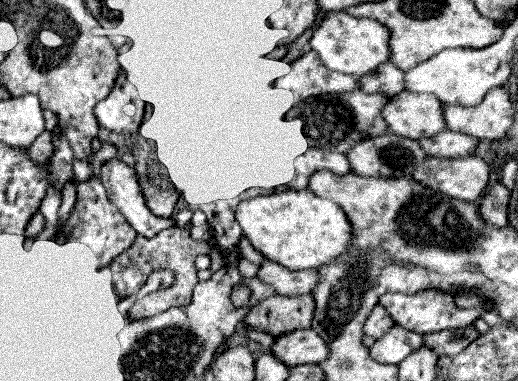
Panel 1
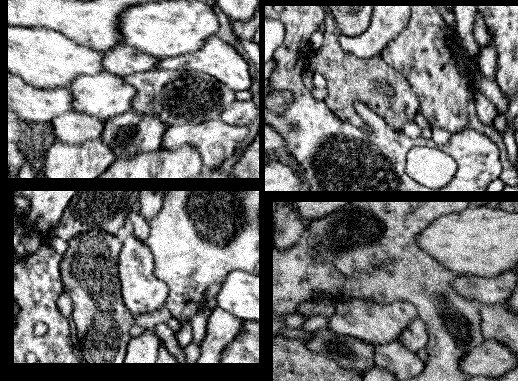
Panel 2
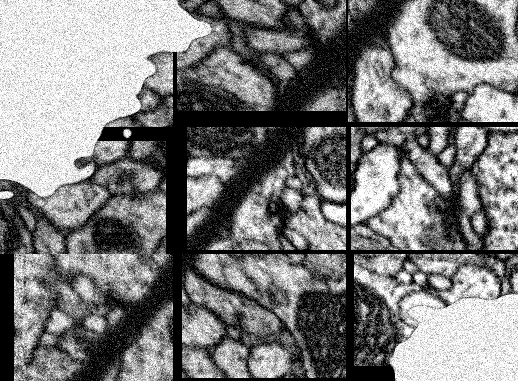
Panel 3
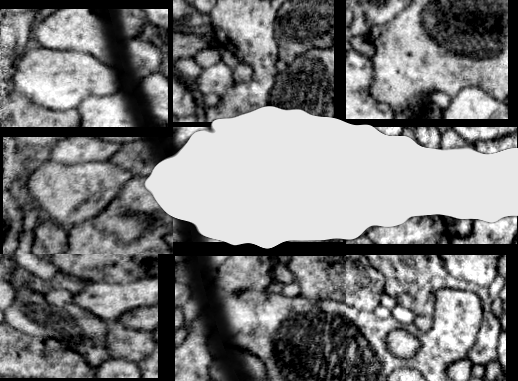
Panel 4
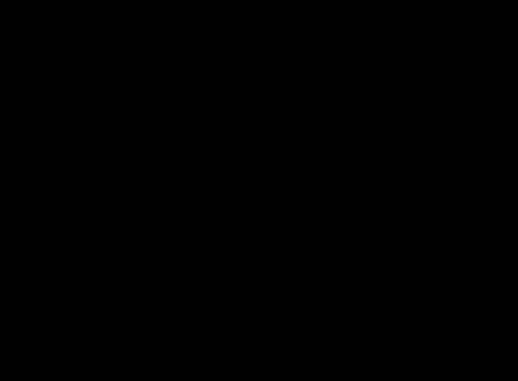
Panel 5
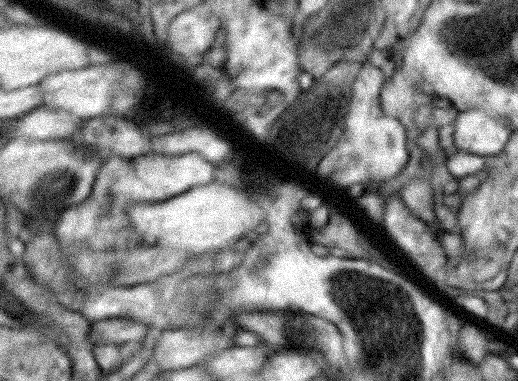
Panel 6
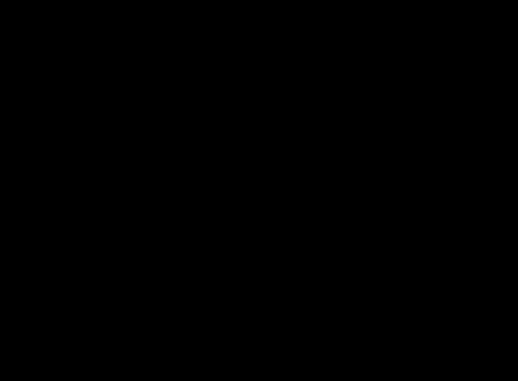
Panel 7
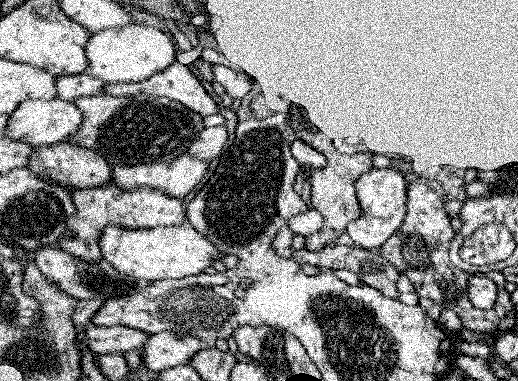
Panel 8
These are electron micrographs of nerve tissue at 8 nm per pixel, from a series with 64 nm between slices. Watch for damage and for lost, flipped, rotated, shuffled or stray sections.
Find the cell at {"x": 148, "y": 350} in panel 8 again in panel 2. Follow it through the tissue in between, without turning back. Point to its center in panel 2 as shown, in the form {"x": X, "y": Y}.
{"x": 493, "y": 359}

